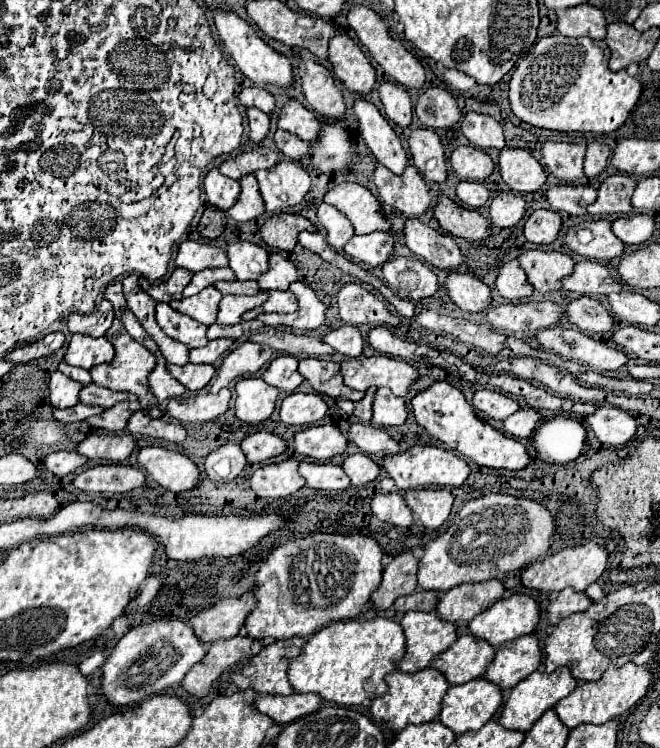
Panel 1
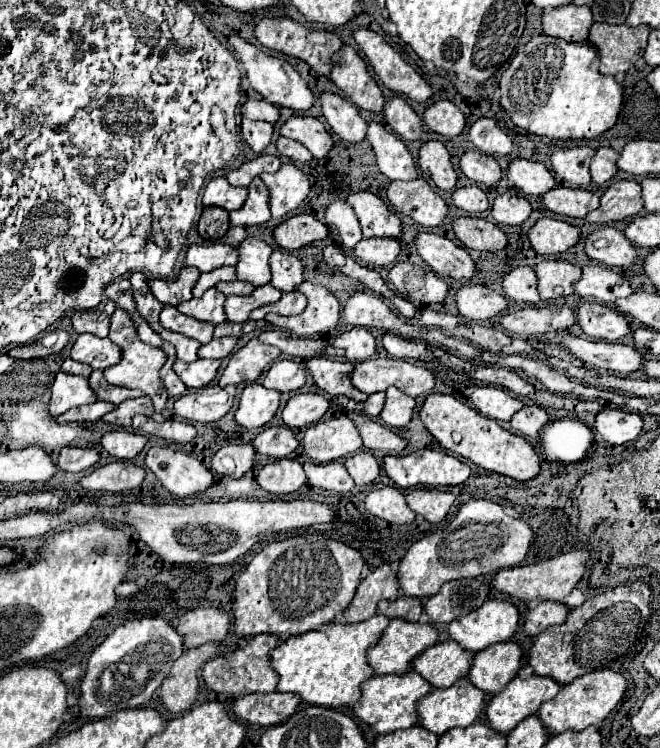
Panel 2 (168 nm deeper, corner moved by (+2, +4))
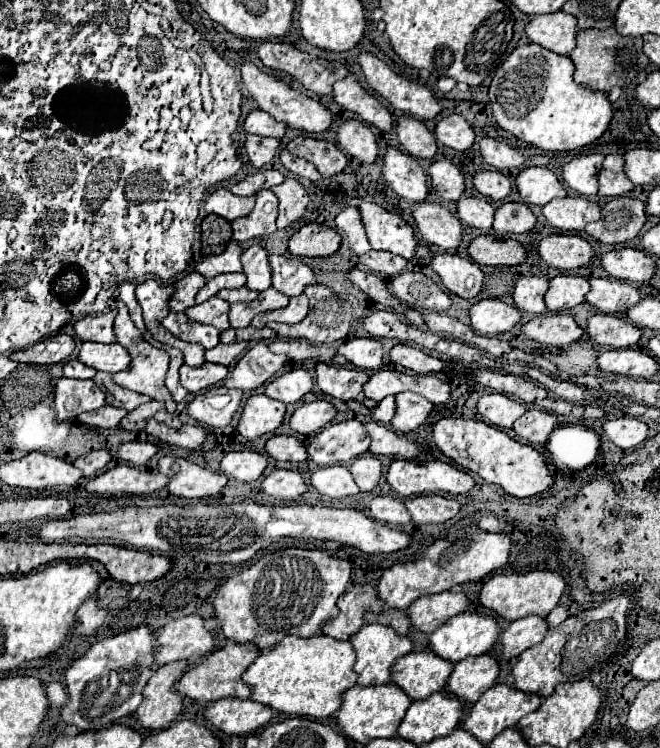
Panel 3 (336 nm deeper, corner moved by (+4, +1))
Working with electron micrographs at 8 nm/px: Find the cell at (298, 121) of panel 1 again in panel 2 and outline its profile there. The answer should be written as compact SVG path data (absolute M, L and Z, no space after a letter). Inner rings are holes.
M291 116L281 126L281 136L301 142L315 158L325 158L333 140L325 126L313 116Z

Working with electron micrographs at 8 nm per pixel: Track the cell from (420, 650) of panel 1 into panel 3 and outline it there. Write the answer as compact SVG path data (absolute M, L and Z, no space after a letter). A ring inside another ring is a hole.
M365 625L357 635L351 637L351 645L357 653L355 667L353 671L359 675L357 685L367 687L367 685L381 685L391 681L391 665L401 657L411 653L413 643L407 637L399 637L393 629L387 629L385 625Z

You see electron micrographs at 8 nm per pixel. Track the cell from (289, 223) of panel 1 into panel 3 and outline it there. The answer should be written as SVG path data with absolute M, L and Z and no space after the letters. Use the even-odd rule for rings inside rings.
M309 223L289 239L289 251L303 257L329 257L341 247L341 235L319 223Z

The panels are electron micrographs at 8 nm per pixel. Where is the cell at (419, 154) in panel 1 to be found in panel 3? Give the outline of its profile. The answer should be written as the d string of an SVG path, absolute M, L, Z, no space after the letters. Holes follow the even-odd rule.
M435 161L429 169L431 185L445 201L459 201L465 193L465 177L451 161Z

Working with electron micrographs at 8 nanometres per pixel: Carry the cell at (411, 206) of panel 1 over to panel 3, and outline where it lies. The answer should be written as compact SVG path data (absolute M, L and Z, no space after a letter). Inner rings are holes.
M423 201L413 203L411 211L423 241L441 251L455 251L461 245L461 221L449 209Z

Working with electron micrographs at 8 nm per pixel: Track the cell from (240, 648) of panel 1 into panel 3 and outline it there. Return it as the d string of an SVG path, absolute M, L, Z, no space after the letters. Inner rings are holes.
M177 661L159 667L143 689L143 701L135 711L137 723L143 729L159 731L169 727L181 711L181 695L175 691L175 683L185 673L187 663Z

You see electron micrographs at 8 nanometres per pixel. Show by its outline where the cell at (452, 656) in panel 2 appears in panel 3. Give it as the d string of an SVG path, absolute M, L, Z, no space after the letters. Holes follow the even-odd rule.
M407 653L391 667L391 683L401 687L411 699L427 699L445 687L453 663L433 653Z

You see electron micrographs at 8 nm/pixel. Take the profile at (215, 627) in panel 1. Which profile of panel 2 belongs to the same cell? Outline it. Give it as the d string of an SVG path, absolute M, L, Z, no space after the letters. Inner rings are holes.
M195 608L179 618L177 632L185 640L185 648L199 648L207 642L223 642L229 632L229 616L221 608Z

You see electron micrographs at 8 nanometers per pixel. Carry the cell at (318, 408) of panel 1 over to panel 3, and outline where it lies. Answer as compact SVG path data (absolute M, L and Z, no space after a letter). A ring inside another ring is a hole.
M313 401L313 403L301 405L293 413L289 425L293 431L309 437L319 433L327 423L331 423L335 415L337 415L337 409L329 401Z

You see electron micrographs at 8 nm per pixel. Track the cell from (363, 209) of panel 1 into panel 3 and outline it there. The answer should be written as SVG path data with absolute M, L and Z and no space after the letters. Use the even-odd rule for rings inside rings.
M363 203L359 207L367 237L373 249L401 255L407 261L415 255L415 231L413 227L395 213L389 213L377 203Z

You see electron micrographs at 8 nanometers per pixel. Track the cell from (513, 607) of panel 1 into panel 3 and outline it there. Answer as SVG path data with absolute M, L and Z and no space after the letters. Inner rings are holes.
M461 613L445 621L429 635L431 653L459 663L465 657L487 653L499 637L499 625L489 615Z

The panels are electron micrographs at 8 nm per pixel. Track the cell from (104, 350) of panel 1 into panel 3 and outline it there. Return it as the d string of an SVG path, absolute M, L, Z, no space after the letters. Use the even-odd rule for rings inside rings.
M83 343L79 359L97 371L109 371L109 373L123 371L131 363L131 355L119 343L109 343L109 345Z

